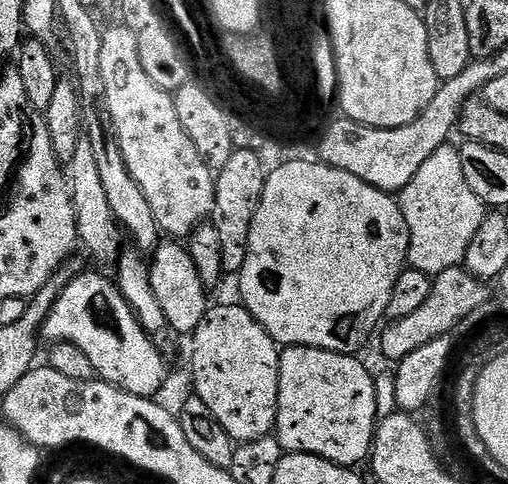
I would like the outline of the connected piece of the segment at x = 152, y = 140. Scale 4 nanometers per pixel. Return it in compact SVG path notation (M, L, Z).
M123 23L116 24L102 32L103 52L99 58L99 68L103 70L107 111L111 111L111 123L115 123L115 135L119 135L119 147L123 147L127 171L147 197L160 232L173 239L188 239L201 224L210 220L217 186L214 170L201 158L199 151L195 151L195 143L191 143L187 131L183 131L183 123L179 123L179 115L175 111L173 94L151 83L147 71L143 71L135 35L131 35Z

